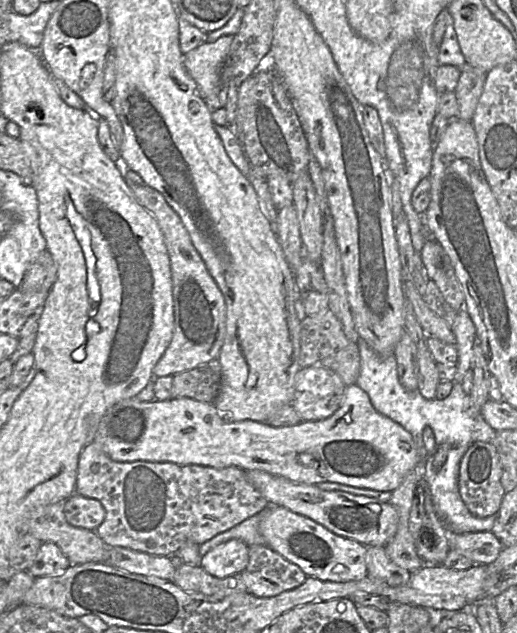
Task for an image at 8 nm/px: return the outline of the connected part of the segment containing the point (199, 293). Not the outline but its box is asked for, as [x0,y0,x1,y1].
[128,181,225,378]

